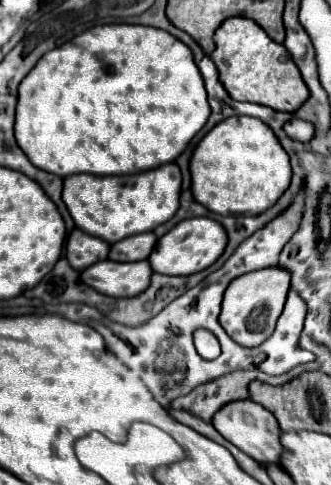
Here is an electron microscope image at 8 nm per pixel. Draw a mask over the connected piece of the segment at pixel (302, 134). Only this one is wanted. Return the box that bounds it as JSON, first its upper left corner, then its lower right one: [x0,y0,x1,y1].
[283,119,315,141]

